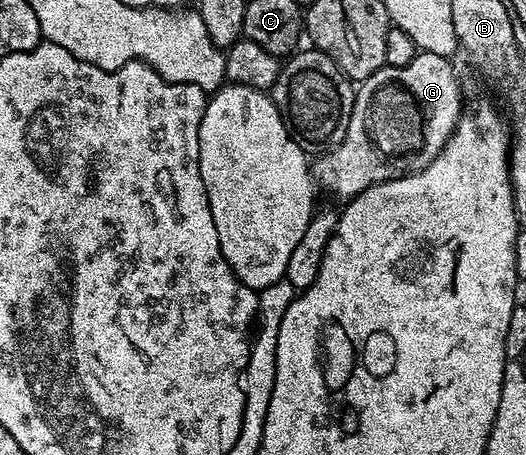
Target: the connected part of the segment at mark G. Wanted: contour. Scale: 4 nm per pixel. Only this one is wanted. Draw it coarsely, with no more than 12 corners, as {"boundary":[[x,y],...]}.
{"boundary":[[419,51],[354,93],[316,180],[353,198],[424,170],[462,117],[451,61]]}

